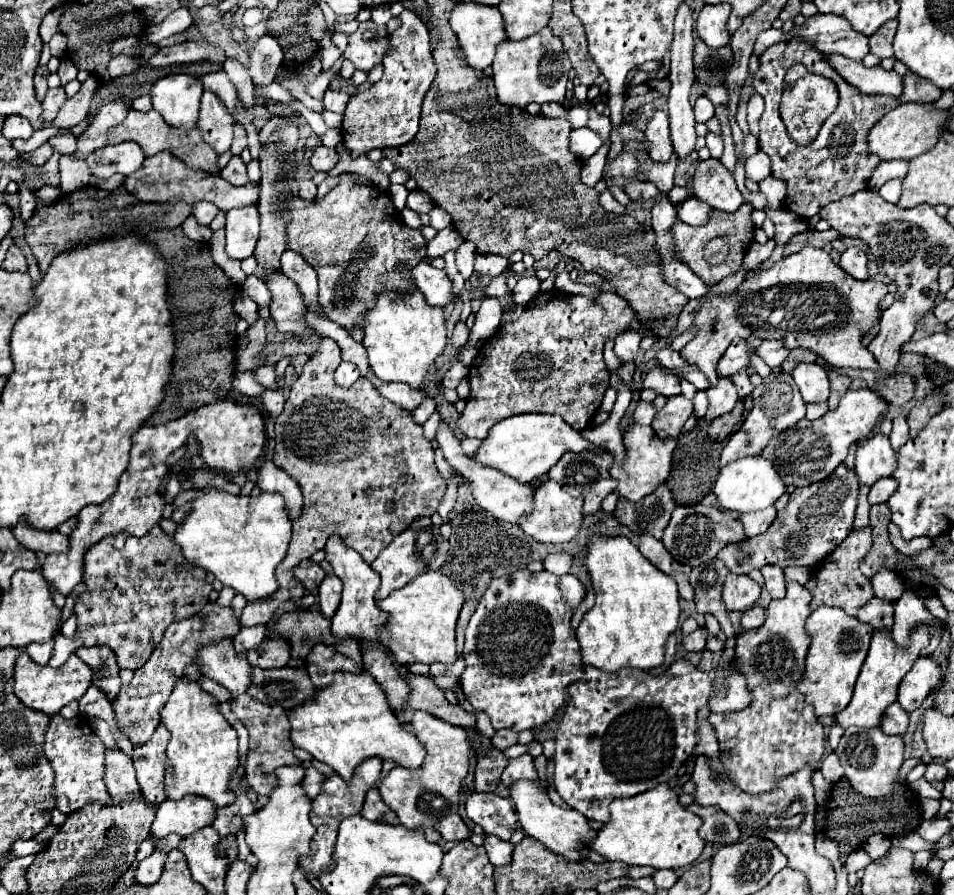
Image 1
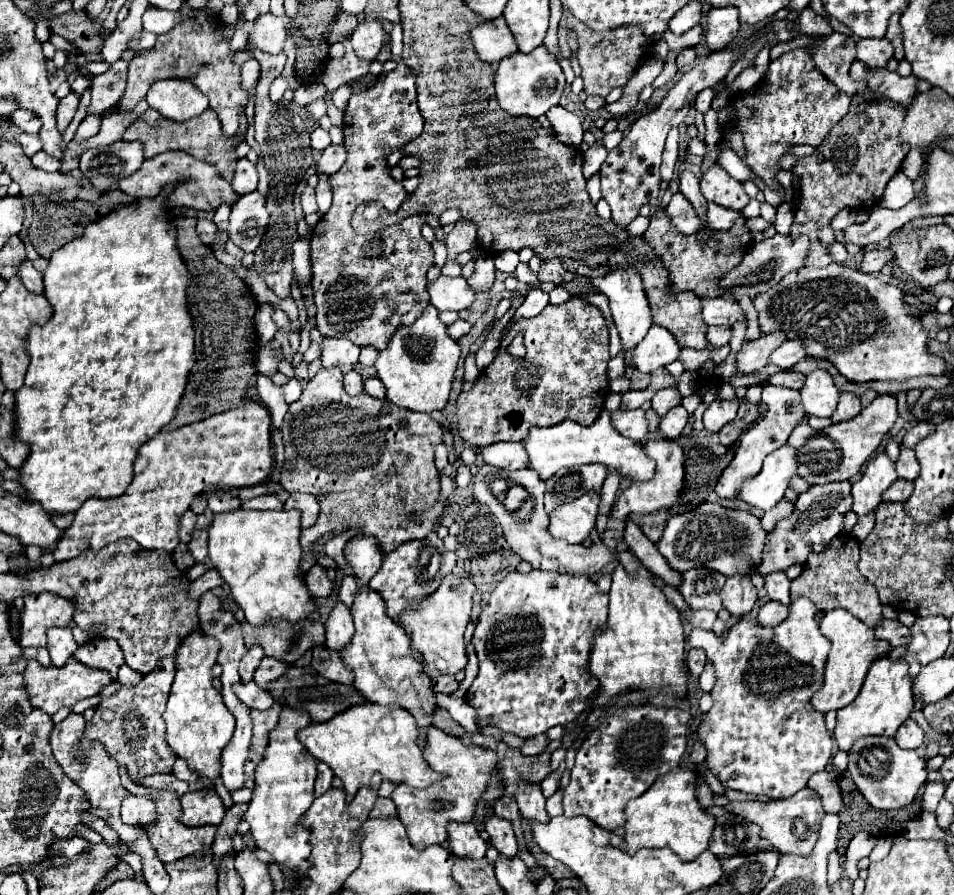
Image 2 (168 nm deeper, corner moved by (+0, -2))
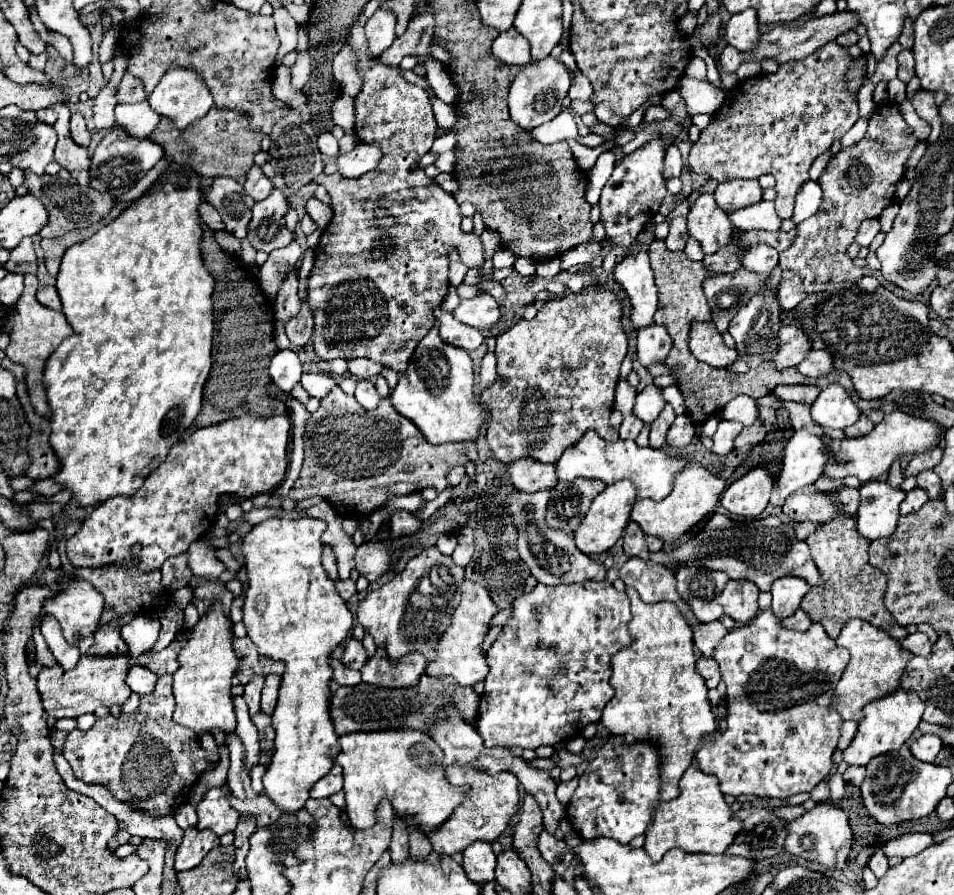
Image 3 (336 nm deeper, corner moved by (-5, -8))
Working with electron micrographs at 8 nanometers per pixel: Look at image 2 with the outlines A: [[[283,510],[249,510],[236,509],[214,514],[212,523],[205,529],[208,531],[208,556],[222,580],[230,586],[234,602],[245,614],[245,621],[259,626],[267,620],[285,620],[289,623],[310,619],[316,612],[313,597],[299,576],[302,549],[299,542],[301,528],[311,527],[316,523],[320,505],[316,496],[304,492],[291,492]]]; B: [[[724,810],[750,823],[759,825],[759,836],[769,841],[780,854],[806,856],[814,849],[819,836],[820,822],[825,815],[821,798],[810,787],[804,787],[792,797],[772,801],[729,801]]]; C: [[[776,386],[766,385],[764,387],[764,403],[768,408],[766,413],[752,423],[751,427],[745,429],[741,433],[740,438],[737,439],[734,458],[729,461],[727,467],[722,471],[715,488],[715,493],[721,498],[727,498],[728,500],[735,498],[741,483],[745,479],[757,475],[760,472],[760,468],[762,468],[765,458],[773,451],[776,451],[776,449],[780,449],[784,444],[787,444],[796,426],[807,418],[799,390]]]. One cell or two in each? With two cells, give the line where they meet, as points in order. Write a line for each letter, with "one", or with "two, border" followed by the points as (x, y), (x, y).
A: two, border (283, 510), (296, 508), (300, 512), (301, 527)
B: one
C: one

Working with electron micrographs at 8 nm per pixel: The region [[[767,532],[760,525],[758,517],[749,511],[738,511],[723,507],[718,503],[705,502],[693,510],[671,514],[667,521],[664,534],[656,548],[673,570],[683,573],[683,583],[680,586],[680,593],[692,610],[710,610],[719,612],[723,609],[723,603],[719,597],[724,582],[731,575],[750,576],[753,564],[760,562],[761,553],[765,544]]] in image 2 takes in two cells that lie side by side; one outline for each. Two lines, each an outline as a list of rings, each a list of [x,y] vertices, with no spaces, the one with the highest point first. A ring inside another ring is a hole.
[[[705,502],[693,510],[680,514],[671,514],[664,534],[662,534],[660,541],[656,543],[656,548],[664,555],[669,566],[679,573],[692,568],[703,568],[704,570],[718,571],[725,577],[736,574],[750,576],[753,564],[760,562],[766,534],[767,532],[760,525],[759,518],[749,511],[735,511],[715,502]]]
[[[692,568],[683,572],[680,593],[692,610],[719,612],[723,609],[719,593],[726,579],[718,571]]]

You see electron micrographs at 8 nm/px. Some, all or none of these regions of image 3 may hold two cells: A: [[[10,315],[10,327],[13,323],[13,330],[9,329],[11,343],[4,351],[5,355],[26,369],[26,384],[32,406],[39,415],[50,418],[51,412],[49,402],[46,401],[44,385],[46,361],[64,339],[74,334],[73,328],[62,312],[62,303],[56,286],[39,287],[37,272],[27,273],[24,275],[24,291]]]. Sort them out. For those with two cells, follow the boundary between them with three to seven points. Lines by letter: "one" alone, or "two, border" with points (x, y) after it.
A: two, border (39, 287), (36, 290), (35, 297), (45, 306), (61, 312)

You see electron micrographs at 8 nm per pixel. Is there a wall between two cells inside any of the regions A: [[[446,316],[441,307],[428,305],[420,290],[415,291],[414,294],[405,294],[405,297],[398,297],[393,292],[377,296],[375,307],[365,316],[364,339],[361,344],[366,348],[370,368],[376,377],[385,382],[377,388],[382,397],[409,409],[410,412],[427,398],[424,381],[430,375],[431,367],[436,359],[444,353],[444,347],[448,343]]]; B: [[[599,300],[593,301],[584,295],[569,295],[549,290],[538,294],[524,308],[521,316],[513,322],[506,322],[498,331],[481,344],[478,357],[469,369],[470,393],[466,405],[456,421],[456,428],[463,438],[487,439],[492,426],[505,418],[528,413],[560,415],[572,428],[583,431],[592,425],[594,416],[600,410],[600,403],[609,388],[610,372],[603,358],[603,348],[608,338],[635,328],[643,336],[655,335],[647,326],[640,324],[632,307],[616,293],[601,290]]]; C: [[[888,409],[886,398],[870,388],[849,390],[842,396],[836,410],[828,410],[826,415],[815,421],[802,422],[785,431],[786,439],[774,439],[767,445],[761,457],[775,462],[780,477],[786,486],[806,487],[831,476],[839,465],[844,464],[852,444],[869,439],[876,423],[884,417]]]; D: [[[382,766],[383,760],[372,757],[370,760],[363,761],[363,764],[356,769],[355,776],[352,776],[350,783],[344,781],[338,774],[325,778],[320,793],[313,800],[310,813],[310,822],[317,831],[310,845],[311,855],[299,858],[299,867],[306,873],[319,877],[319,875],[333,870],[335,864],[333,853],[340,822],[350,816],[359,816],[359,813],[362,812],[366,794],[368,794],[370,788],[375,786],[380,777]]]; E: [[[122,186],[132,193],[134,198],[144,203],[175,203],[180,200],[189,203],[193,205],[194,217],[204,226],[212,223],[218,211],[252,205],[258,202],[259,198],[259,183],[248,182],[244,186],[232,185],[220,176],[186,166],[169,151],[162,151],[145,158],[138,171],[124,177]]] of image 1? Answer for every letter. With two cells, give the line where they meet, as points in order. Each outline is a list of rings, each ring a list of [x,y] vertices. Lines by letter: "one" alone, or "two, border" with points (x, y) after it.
A: two, border (385, 382), (399, 381), (406, 383), (412, 389), (425, 392)
B: one
C: one
D: one
E: two, border (193, 206), (198, 201), (203, 200), (212, 202), (221, 209)

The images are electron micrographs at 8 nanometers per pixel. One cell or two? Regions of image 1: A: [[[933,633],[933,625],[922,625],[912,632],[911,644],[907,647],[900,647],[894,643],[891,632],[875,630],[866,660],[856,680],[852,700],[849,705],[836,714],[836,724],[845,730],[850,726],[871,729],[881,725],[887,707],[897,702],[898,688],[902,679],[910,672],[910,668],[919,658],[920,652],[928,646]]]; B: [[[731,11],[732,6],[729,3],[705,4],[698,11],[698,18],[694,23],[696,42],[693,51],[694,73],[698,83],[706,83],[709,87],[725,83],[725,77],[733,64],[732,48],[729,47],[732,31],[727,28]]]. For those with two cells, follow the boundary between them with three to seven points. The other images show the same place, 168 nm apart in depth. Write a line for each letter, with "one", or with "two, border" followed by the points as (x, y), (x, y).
A: one
B: two, border (696, 39), (700, 39), (710, 48), (728, 45)

